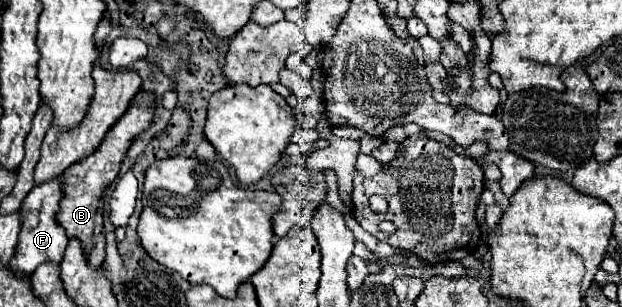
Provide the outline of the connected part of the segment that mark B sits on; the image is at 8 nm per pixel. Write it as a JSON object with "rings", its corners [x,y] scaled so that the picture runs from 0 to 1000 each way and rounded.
{"rings":[[[223,296],[214,316],[214,336],[207,342],[207,362],[182,407],[182,427],[175,427],[162,466],[162,479],[143,505],[140,518],[121,531],[101,564],[101,648],[95,661],[95,694],[88,700],[92,726],[105,746],[111,779],[127,779],[133,805],[133,831],[150,870],[162,870],[169,844],[169,772],[166,772],[166,629],[169,616],[185,590],[195,524],[211,472],[211,459],[240,414],[249,368],[249,329],[246,309],[236,296]]]}

